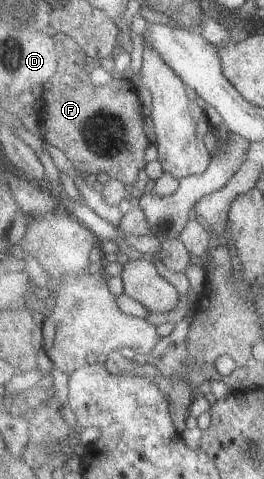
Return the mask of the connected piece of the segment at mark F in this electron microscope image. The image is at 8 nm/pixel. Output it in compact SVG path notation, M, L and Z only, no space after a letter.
M71 37L60 38L64 51L59 57L58 72L46 84L43 84L43 97L46 101L46 115L40 121L40 131L45 142L60 149L79 172L88 174L107 174L110 179L121 180L124 184L134 184L142 168L146 166L145 154L152 142L144 132L142 102L130 79L113 79L103 86L94 86L86 78L94 63L89 60Z

